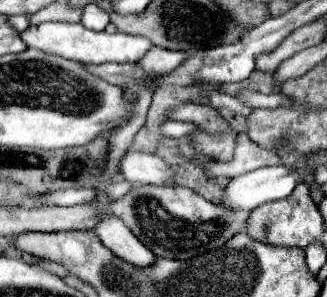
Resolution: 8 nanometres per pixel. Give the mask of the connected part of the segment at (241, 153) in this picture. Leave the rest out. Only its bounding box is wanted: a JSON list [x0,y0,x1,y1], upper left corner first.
[204,137,281,177]

